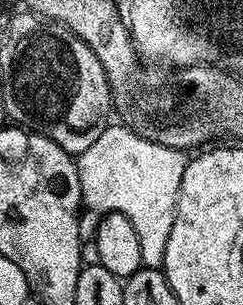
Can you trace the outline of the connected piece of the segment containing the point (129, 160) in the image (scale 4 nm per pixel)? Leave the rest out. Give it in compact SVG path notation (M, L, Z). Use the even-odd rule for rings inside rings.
M121 122L105 127L103 134L76 157L84 211L118 212L139 234L139 254L146 268L161 268L167 254L167 238L177 213L179 186L187 163L184 151L159 145Z

